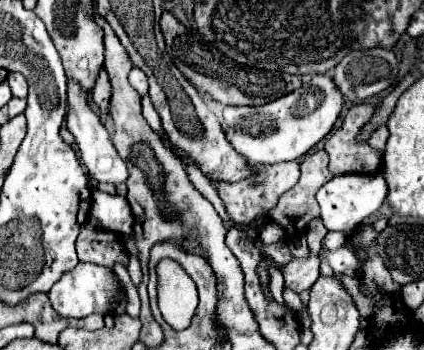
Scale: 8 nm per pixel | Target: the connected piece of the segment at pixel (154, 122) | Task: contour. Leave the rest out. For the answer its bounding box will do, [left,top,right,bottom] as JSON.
[141,95,171,147]

